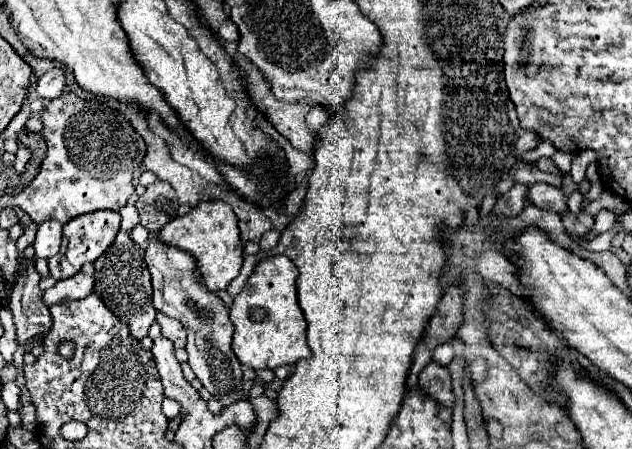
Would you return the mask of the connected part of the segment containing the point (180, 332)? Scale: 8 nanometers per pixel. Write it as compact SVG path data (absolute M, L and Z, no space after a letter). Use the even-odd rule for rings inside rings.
M158 311L156 323L162 327L162 335L166 339L170 339L176 347L184 347L186 345L186 329L184 329L184 325L180 321L174 321L174 317L166 317L164 313Z

